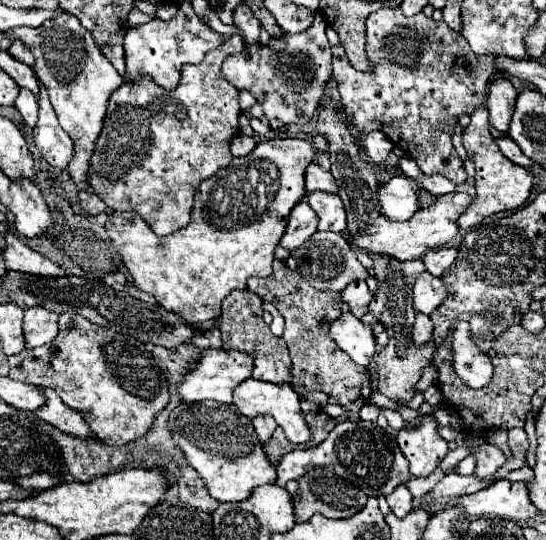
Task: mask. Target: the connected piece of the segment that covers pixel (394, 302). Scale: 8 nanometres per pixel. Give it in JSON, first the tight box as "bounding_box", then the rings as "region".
{"bounding_box":[369,256,435,402],"region":[[[371,256],[373,260],[373,276],[377,278],[377,294],[373,296],[369,304],[369,312],[385,326],[389,334],[387,346],[377,352],[377,368],[379,368],[379,392],[387,398],[399,402],[399,400],[411,400],[413,388],[421,378],[423,368],[431,360],[431,352],[435,344],[413,344],[413,322],[415,322],[415,310],[413,310],[413,280],[425,272],[423,260],[409,260],[399,262],[393,260],[393,256]]]}

